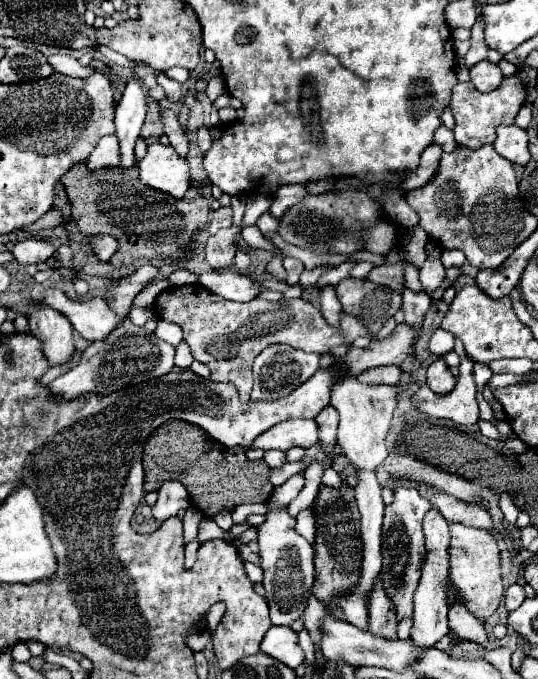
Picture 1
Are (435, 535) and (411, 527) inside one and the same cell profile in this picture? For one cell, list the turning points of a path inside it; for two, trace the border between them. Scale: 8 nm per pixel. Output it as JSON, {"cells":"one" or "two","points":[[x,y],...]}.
{"cells":"two","points":[[413,612],[413,597],[420,581],[421,569],[426,557],[423,521],[426,514],[433,509]]}

